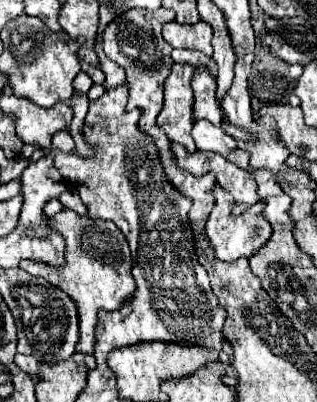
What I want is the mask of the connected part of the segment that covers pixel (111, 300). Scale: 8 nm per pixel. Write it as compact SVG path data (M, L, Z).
M68 208L46 218L46 222L50 228L58 230L58 234L62 234L66 240L66 252L64 252L66 264L58 268L50 268L46 264L28 260L20 268L32 276L46 278L50 284L62 288L76 302L76 308L80 312L80 342L76 350L92 354L98 312L100 310L120 310L126 298L134 294L136 284L130 274L132 258L130 258L128 242L124 234L116 228L116 224L104 222L104 220L92 220L88 216L78 216L76 212Z

